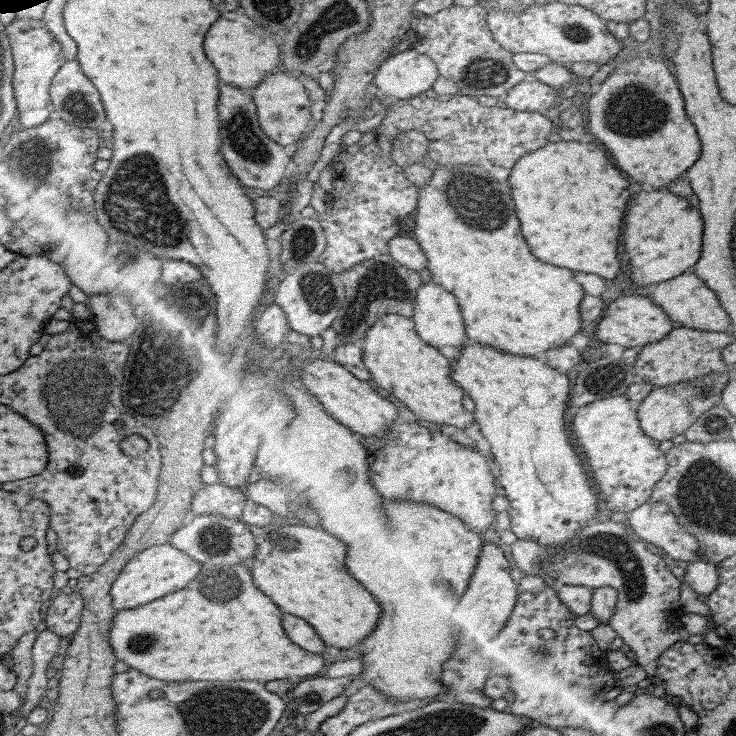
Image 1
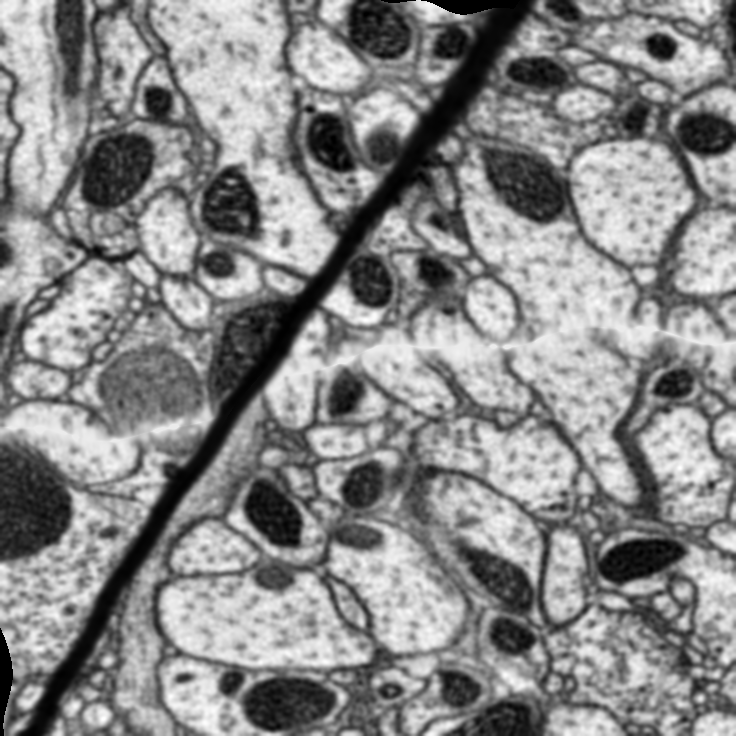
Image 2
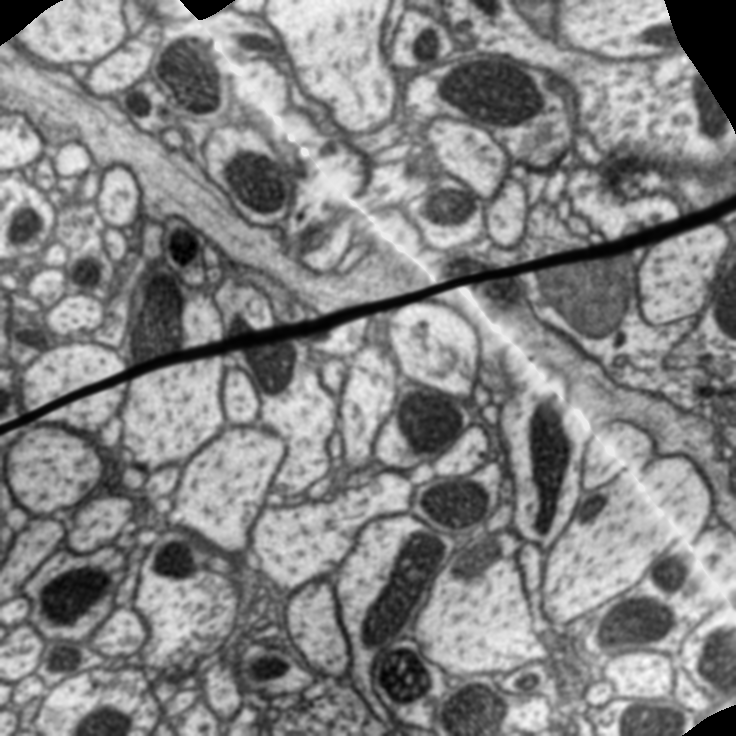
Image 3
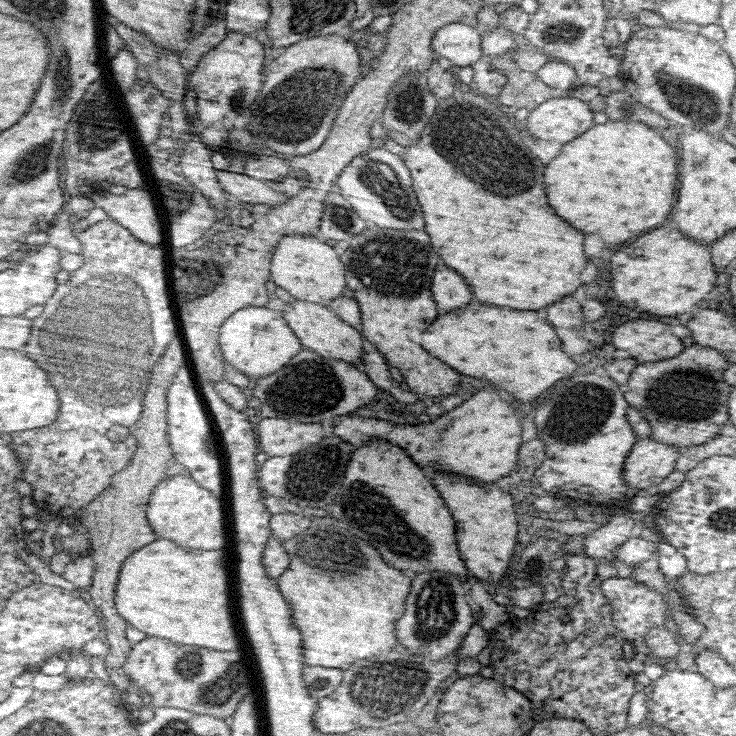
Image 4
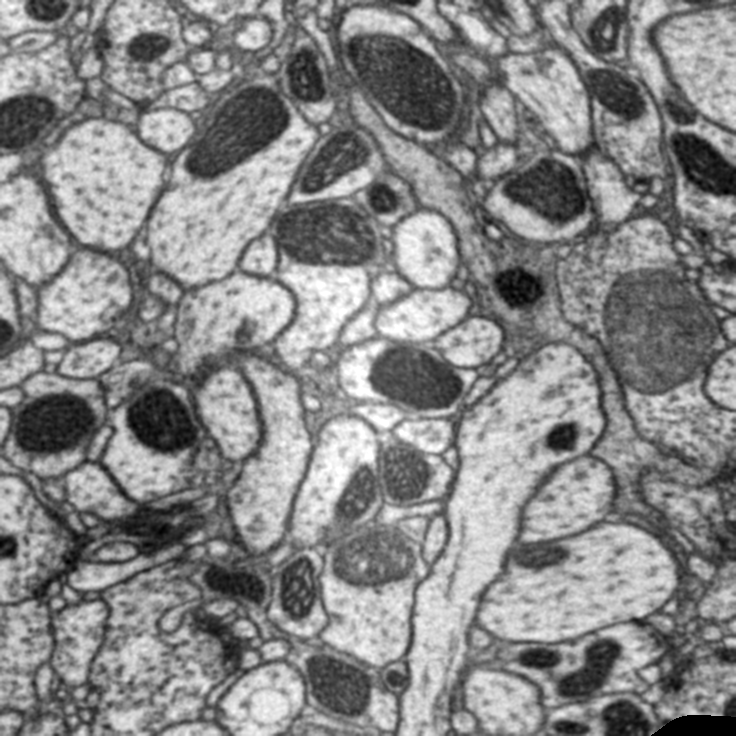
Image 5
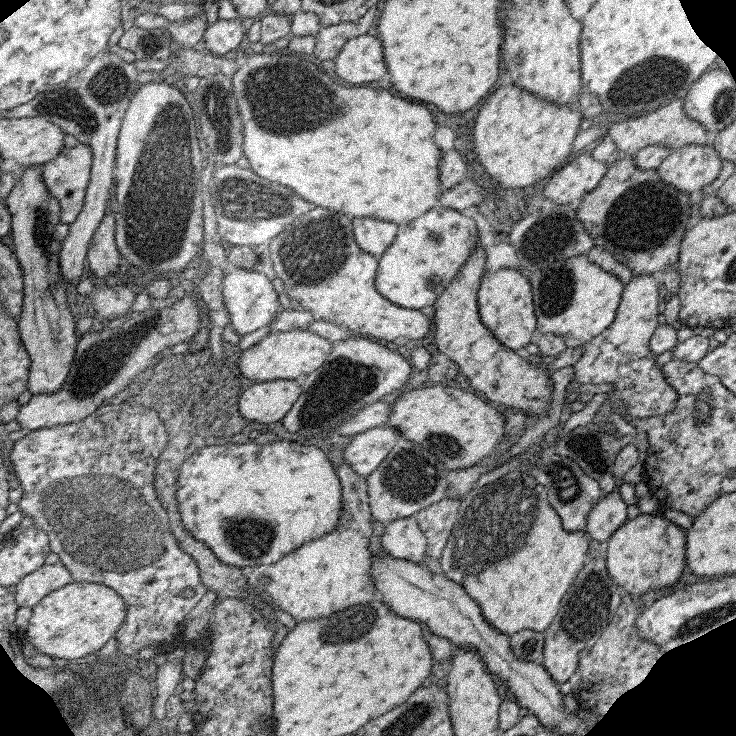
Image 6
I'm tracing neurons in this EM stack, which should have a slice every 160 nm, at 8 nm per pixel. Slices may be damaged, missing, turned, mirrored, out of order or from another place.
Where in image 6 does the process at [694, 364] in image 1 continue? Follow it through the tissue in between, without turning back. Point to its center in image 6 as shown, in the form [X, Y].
[634, 217]

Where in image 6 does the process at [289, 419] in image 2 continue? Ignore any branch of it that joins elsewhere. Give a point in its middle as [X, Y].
[268, 401]

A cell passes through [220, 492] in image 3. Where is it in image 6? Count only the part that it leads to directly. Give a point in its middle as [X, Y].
[413, 272]

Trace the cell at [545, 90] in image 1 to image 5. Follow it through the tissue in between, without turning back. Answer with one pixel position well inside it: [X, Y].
[166, 130]

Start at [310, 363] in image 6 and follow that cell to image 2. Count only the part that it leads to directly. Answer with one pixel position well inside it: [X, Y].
[392, 363]

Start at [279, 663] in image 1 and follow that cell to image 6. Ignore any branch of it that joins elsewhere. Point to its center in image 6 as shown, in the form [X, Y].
[332, 677]

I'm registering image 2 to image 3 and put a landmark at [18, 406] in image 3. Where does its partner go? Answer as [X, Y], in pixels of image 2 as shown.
[694, 163]

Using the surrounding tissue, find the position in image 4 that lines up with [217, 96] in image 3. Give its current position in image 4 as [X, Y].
[300, 24]

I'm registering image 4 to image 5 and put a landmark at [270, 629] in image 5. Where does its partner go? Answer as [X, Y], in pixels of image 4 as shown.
[464, 635]

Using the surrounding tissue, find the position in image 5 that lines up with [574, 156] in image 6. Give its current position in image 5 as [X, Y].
[75, 347]

